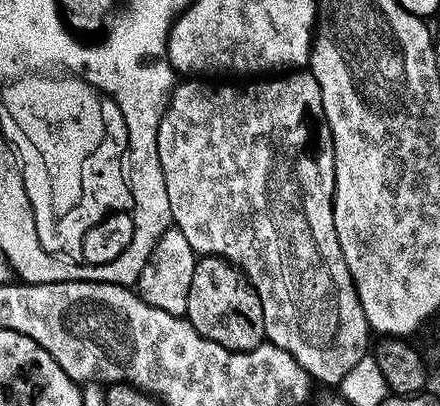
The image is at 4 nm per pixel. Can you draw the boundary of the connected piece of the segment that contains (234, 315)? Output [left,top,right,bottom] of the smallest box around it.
[184,256,266,352]

